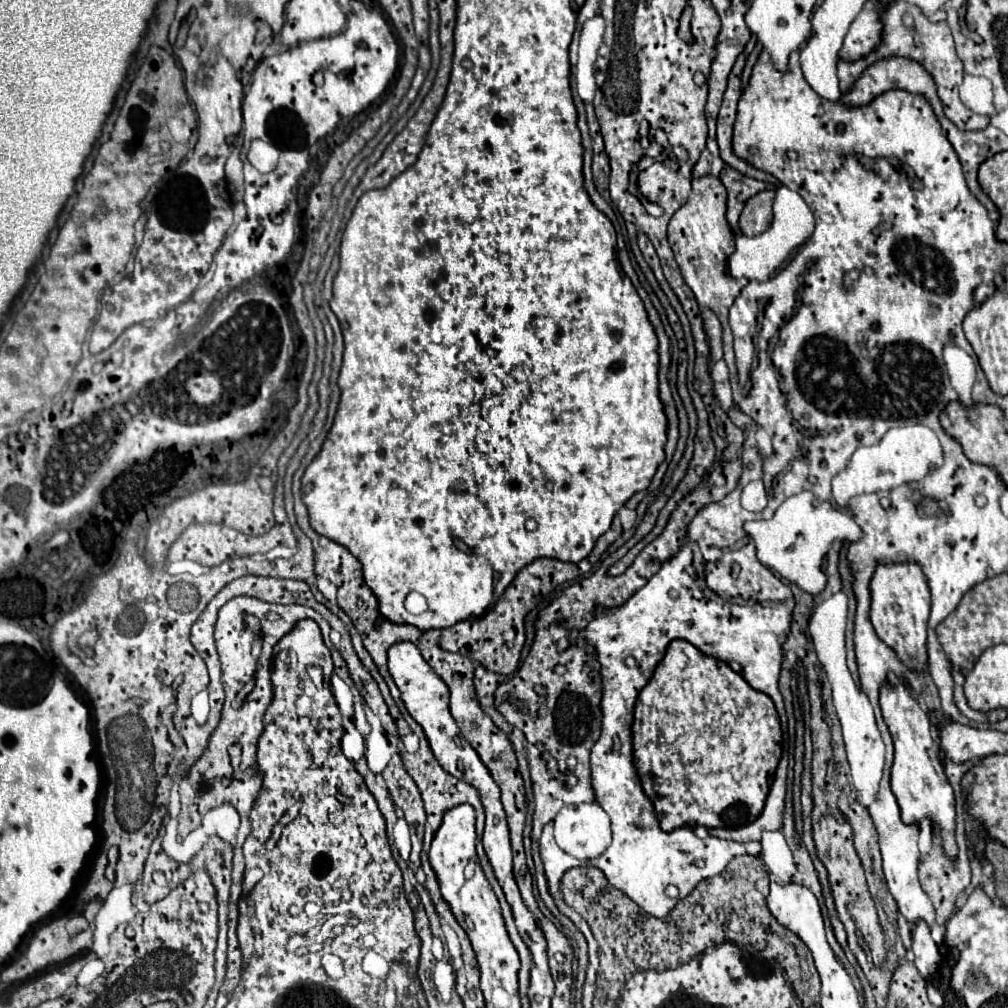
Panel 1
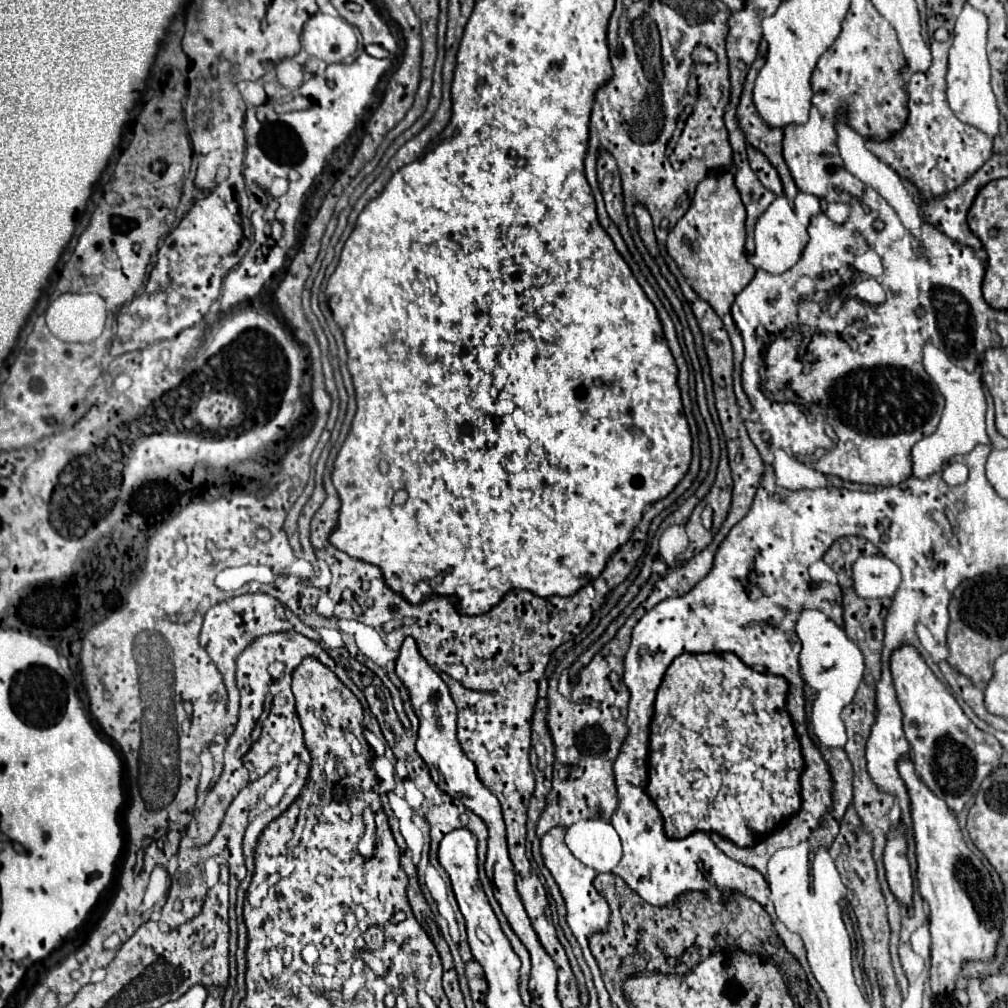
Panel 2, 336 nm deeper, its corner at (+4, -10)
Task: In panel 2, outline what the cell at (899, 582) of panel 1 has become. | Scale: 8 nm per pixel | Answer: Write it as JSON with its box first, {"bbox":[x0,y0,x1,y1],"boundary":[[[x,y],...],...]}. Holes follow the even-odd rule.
{"bbox":[891,643,1003,813],"boundary":[[[905,643],[905,647],[893,651],[891,675],[903,711],[903,731],[913,749],[915,769],[921,781],[959,813],[963,805],[973,799],[981,781],[1001,765],[1003,747],[993,735],[983,733],[971,723],[913,645]]]}

